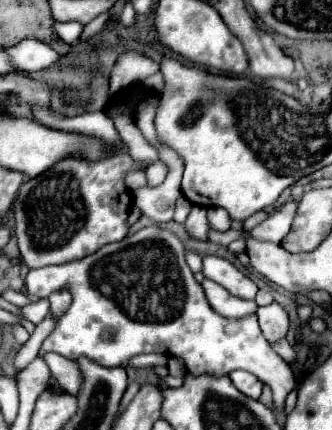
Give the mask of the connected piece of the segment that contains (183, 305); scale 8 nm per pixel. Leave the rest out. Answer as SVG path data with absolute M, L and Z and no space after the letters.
M148 226L132 236L126 236L120 242L100 248L84 260L72 260L60 266L44 266L38 270L30 270L25 278L25 287L32 296L48 298L52 292L60 288L72 292L72 306L62 318L62 322L66 324L56 324L54 332L44 340L39 356L46 352L56 352L70 360L78 356L88 356L90 360L102 366L122 366L138 354L172 352L166 356L182 358L186 362L188 372L192 374L208 372L212 376L222 376L238 368L252 372L272 388L274 408L284 410L286 394L296 386L292 368L270 348L268 340L264 340L258 326L258 318L254 314L246 316L244 320L230 320L212 312L202 286L194 280L194 274L186 264L184 254L186 252L182 242L172 232L158 226Z

